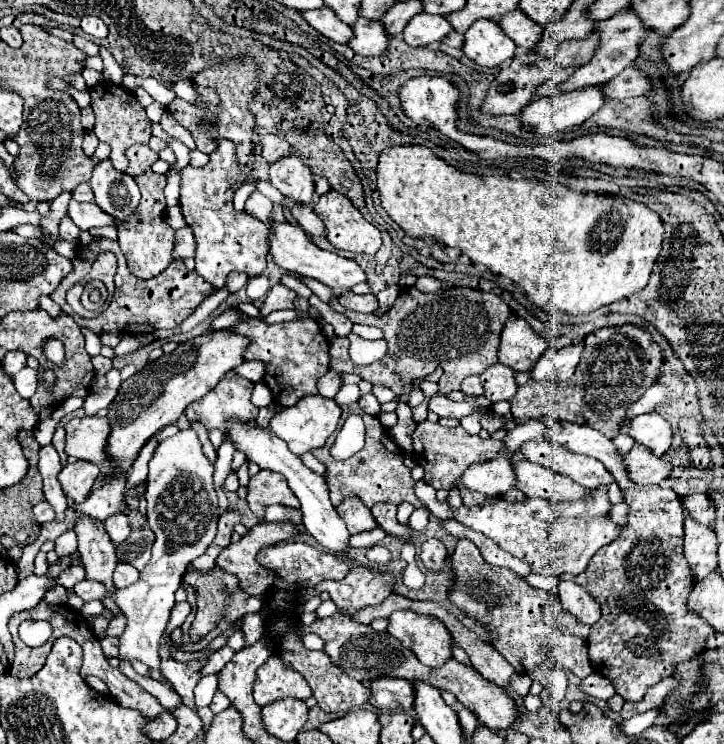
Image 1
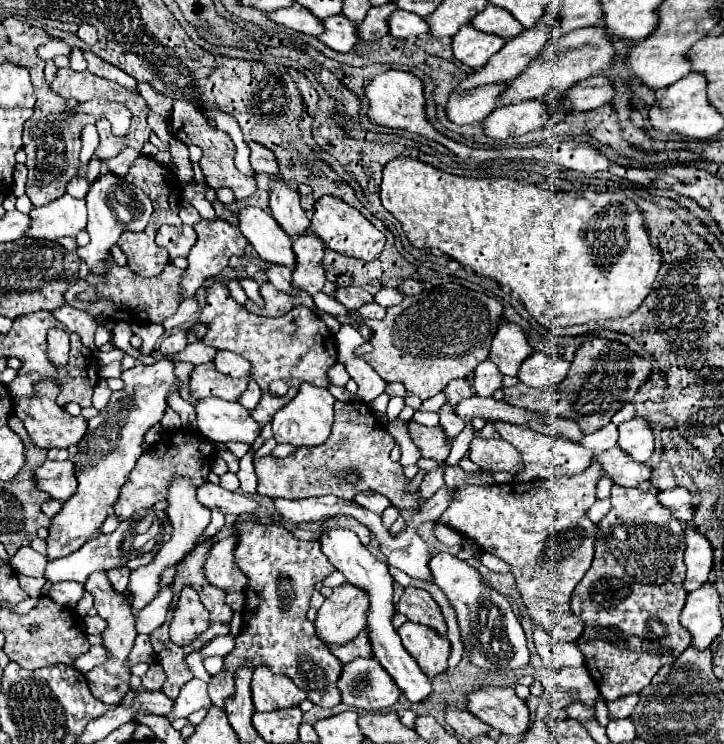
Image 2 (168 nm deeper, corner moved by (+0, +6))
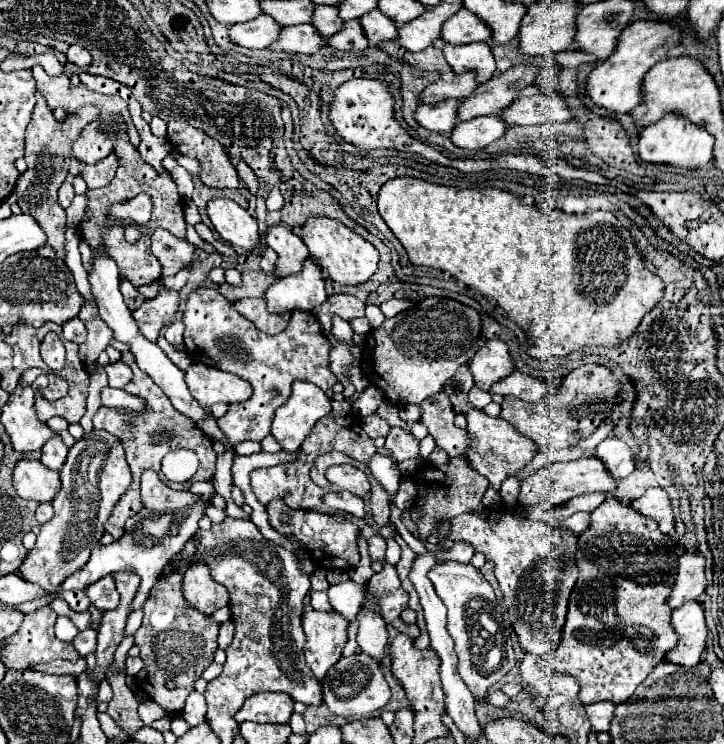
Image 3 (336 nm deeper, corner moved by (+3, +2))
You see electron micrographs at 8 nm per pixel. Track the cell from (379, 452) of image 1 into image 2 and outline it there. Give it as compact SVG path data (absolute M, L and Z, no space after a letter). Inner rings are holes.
M359 400L335 402L334 408L333 430L331 430L331 436L327 438L327 442L317 446L299 447L287 458L263 456L263 458L255 460L257 492L261 496L287 498L287 500L301 500L301 498L325 496L325 494L333 494L337 498L351 500L355 494L359 494L363 490L373 490L373 492L387 496L393 506L415 508L419 492L415 492L411 496L405 494L407 478L403 476L403 468L389 458L389 454L395 446L395 440L378 422L371 412L371 408ZM351 466L355 466L361 474L359 484L351 484L343 478L343 472L349 470Z

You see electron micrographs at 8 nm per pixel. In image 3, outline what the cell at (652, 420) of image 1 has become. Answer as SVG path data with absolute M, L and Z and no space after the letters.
M610 436L606 440L602 440L596 446L596 458L604 460L604 464L608 466L608 472L612 476L616 476L616 480L626 478L634 468L636 468L636 460L634 460L634 452L630 450L630 446L618 438L618 436Z

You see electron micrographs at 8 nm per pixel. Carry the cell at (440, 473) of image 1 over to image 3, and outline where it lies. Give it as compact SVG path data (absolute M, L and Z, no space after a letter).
M394 426L390 428L390 434L386 436L386 444L384 444L392 456L402 462L408 458L420 458L420 440L416 440L412 434L408 434L406 430Z

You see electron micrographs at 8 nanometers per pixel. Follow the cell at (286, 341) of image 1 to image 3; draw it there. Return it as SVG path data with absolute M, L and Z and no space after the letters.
M198 288L188 296L182 320L186 326L184 344L192 362L202 362L206 366L236 374L254 388L252 398L244 404L238 404L238 410L228 410L222 418L218 418L218 428L232 446L246 440L262 442L262 438L270 434L274 412L288 402L288 396L292 394L292 382L308 380L324 392L338 382L328 368L330 342L312 312L292 312L286 330L276 336L268 336L256 330L256 326L244 316L236 314L234 304L228 302L216 288Z

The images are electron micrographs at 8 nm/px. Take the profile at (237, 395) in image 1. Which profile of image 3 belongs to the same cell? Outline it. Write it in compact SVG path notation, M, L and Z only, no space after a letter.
M196 362L186 370L186 384L190 394L202 406L212 406L216 402L244 402L252 396L252 386L246 380Z

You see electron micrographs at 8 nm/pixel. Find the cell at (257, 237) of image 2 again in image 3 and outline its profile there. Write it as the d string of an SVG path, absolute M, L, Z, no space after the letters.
M216 198L208 202L206 212L222 240L248 252L260 248L262 234L258 230L258 222L248 214L246 208L238 206L234 200Z

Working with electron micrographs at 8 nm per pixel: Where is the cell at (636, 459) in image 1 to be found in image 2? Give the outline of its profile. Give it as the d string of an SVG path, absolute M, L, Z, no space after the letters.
M609 448L601 454L595 454L593 460L597 464L601 464L603 476L611 478L615 484L619 486L639 486L641 482L649 480L651 470L647 468L647 464L635 462L633 458L629 458L621 448Z

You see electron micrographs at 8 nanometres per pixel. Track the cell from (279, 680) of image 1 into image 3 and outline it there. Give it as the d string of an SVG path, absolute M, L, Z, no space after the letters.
M258 692L258 694L252 694L244 700L242 708L236 712L236 722L258 722L258 724L266 724L266 722L272 722L272 724L286 724L290 720L294 712L294 700L288 696L288 694L282 694L282 692Z

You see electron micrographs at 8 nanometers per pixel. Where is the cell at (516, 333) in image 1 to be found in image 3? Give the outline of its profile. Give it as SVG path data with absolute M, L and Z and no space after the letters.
M498 338L488 340L472 356L472 362L470 362L470 372L474 376L474 384L482 390L490 390L490 386L494 382L512 374L512 370L514 370L514 360L510 356L508 344Z

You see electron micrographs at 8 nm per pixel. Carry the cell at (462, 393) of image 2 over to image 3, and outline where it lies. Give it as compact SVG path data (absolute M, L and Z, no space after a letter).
M444 392L434 394L432 398L426 398L422 404L422 424L426 424L428 434L434 436L436 446L446 450L450 458L468 458L472 440L468 436L468 430L462 430L454 424L454 406L450 402L450 396Z

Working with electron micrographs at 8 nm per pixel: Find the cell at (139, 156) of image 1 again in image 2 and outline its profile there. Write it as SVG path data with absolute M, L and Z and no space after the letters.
M125 148L125 150L121 150L115 158L111 158L111 160L103 160L103 168L107 168L107 172L111 172L111 174L123 178L123 176L127 174L129 166L135 162L137 156L139 156L137 150L133 150L133 148Z

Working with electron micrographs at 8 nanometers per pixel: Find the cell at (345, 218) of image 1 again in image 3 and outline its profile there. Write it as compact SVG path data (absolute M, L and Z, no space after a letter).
M310 216L302 226L302 240L308 246L310 256L318 260L320 268L324 268L326 276L332 278L334 282L360 284L366 282L376 272L380 260L378 250L368 240L364 240L360 234L356 234L352 228L344 226L338 220L332 220L328 216Z

